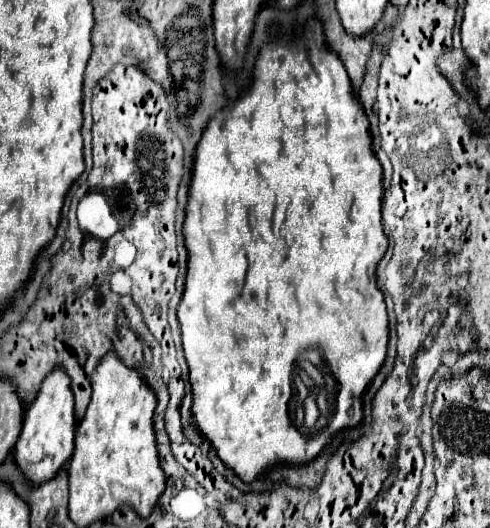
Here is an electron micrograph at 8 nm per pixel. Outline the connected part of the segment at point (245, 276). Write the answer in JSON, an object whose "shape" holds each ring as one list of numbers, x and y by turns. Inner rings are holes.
{"shape":[[309,19,303,27,303,34,297,39,278,39,277,27,267,29,269,39,259,51,251,87,243,91,243,95,235,101,231,113,218,112,205,127,201,141,195,151,193,161,193,173,189,181,189,201,185,209,185,223,183,223,183,237,187,247,187,275,185,275,185,291,183,299,177,307,177,321,181,327,183,337,183,351,189,365,189,383,193,391,193,419,195,427,211,441,211,445,217,449,219,459,231,467,245,483,251,483,259,477,261,471,275,463,293,463,303,465,313,461,329,437,347,427,345,423,359,423,361,421,361,395,365,387,371,383,371,379,377,375,379,367,385,361,387,355,387,335,389,335,389,319,385,311,383,293,377,289,375,281,375,269,381,261,385,249,387,249,387,237,383,233,381,225,381,197,383,197,383,169,373,153,373,141,369,133,369,123,363,111,363,105,355,99,351,81,345,73,345,67,341,65,341,59,337,53,325,44,323,27,317,19],[299,371,305,371,309,375,309,381,301,381,303,389,297,389,297,383,293,383,293,395,299,391,315,393,315,401,319,407,319,421,315,427,305,427,303,417,289,417,289,399,291,399,291,381,299,381],[333,381,339,385,339,419,335,419,331,425,331,413,333,413]]}

